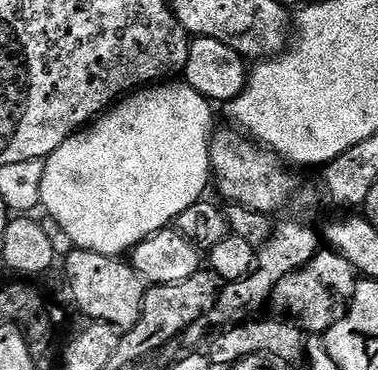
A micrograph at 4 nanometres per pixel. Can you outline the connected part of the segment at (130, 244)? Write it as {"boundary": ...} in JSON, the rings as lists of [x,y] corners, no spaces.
{"boundary":[[[165,80],[160,84],[150,84],[140,90],[134,90],[132,94],[124,95],[116,104],[109,107],[104,114],[93,119],[88,126],[71,135],[55,152],[44,159],[45,171],[41,180],[40,205],[45,206],[45,214],[53,218],[63,228],[73,241],[74,247],[99,252],[100,254],[112,254],[125,256],[132,251],[147,236],[166,229],[170,224],[176,223],[178,216],[187,212],[191,204],[202,201],[205,185],[211,182],[211,135],[214,133],[213,110],[211,102],[199,94],[195,88],[184,80]]]}

